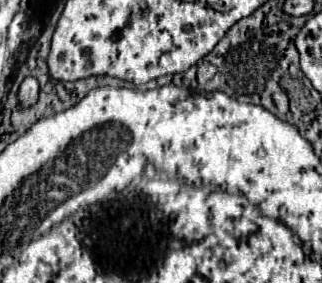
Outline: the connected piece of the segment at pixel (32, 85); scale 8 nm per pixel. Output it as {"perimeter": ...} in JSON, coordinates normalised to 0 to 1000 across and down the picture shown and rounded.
{"perimeter":[[[78,283],[65,297],[65,318],[59,318],[59,353],[65,353],[65,367],[96,375],[115,353],[115,332],[121,332],[121,290],[115,283]]]}

